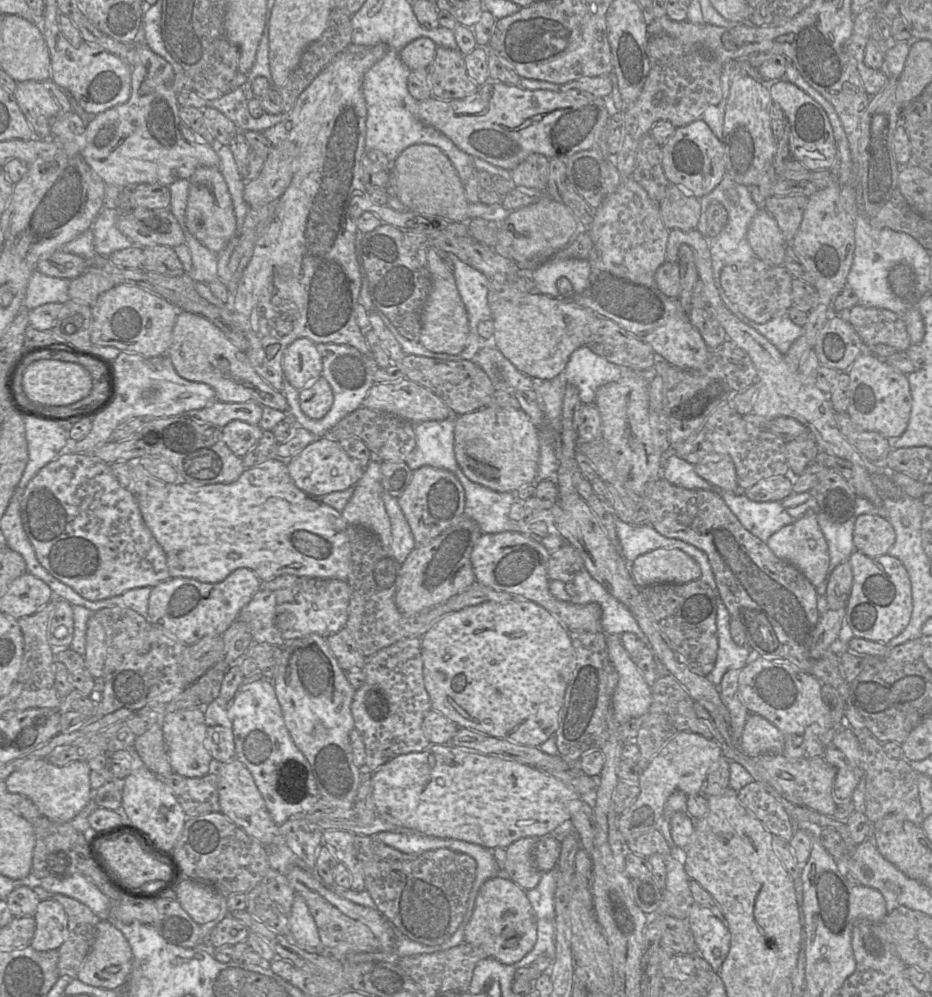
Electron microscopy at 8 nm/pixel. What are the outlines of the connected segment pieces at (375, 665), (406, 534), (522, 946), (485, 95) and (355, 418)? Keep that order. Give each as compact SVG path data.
M421 638L401 639L379 650L367 658L362 670L365 673L365 682L355 692L351 713L354 719L354 728L359 731L365 744L365 769L375 772L399 755L422 752L431 745L422 730L423 719L426 713L432 709L432 704L424 685Z
M383 491L382 499L390 518L390 551L395 559L402 564L417 544L414 540L410 525L398 504L397 498Z
M504 873L487 880L476 897L472 917L464 929L464 943L482 948L490 958L502 964L519 962L537 940L537 919L526 891Z
M489 78L479 86L475 94L463 99L441 100L430 97L420 101L417 105L417 117L425 125L443 133L467 154L494 166L513 170L531 154L566 161L577 152L594 148L596 134L605 129L610 115L604 98L586 98L543 89L527 90Z
M408 378L375 383L362 401L362 406L340 420L324 437L338 441L359 438L375 459L381 462L405 462L416 445L415 424L444 420L452 414L452 410L438 396Z

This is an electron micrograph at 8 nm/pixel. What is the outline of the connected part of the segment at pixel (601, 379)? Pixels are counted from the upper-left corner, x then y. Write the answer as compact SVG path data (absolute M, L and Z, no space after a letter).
M585 345L575 349L563 370L568 383L576 386L583 404L595 402L597 389L622 377L622 368L595 354Z

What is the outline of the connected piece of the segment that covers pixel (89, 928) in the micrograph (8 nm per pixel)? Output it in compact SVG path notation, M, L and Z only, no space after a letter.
M36 886L33 891L40 900L58 901L67 913L68 937L58 950L58 972L61 977L75 979L91 950L101 919L88 906L74 898L53 894L42 886Z

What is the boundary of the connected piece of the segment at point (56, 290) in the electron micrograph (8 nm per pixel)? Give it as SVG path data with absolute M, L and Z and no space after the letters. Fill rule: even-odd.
M34 270L28 281L23 308L31 311L44 304L67 302L69 284L69 279L50 277Z

